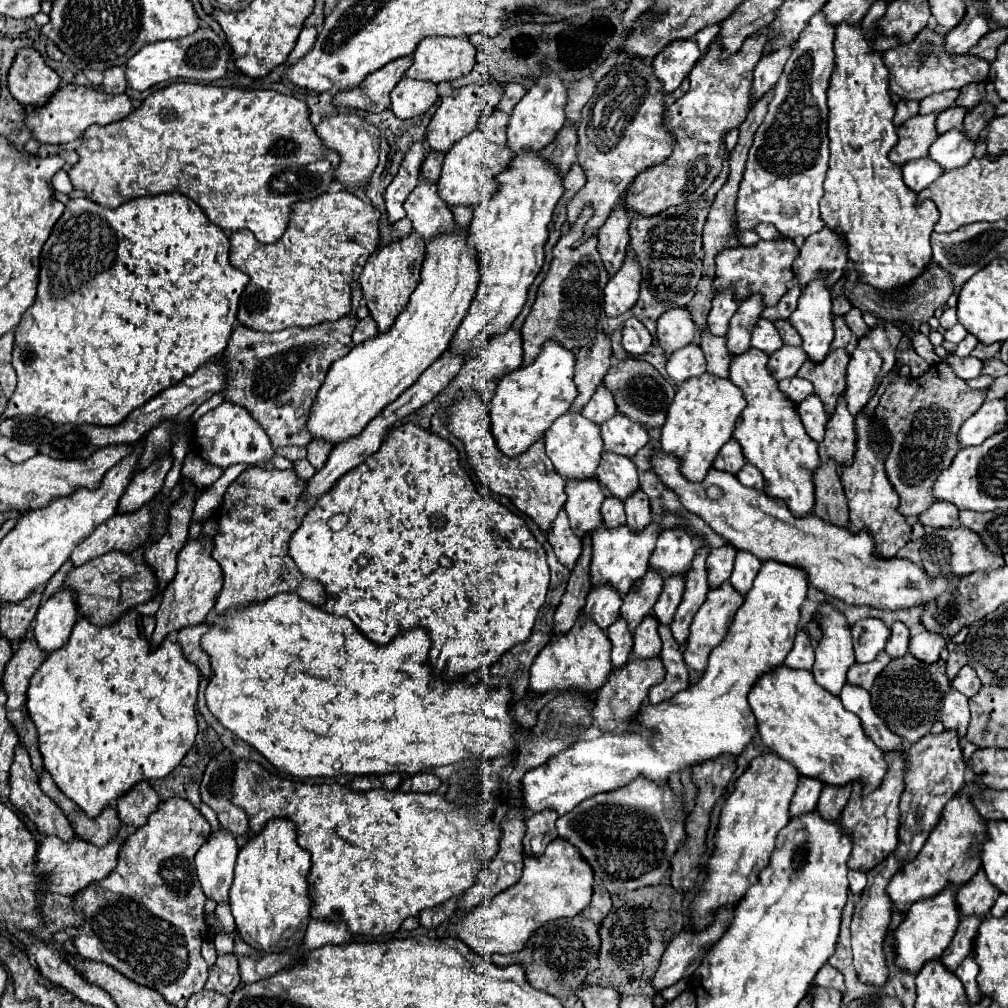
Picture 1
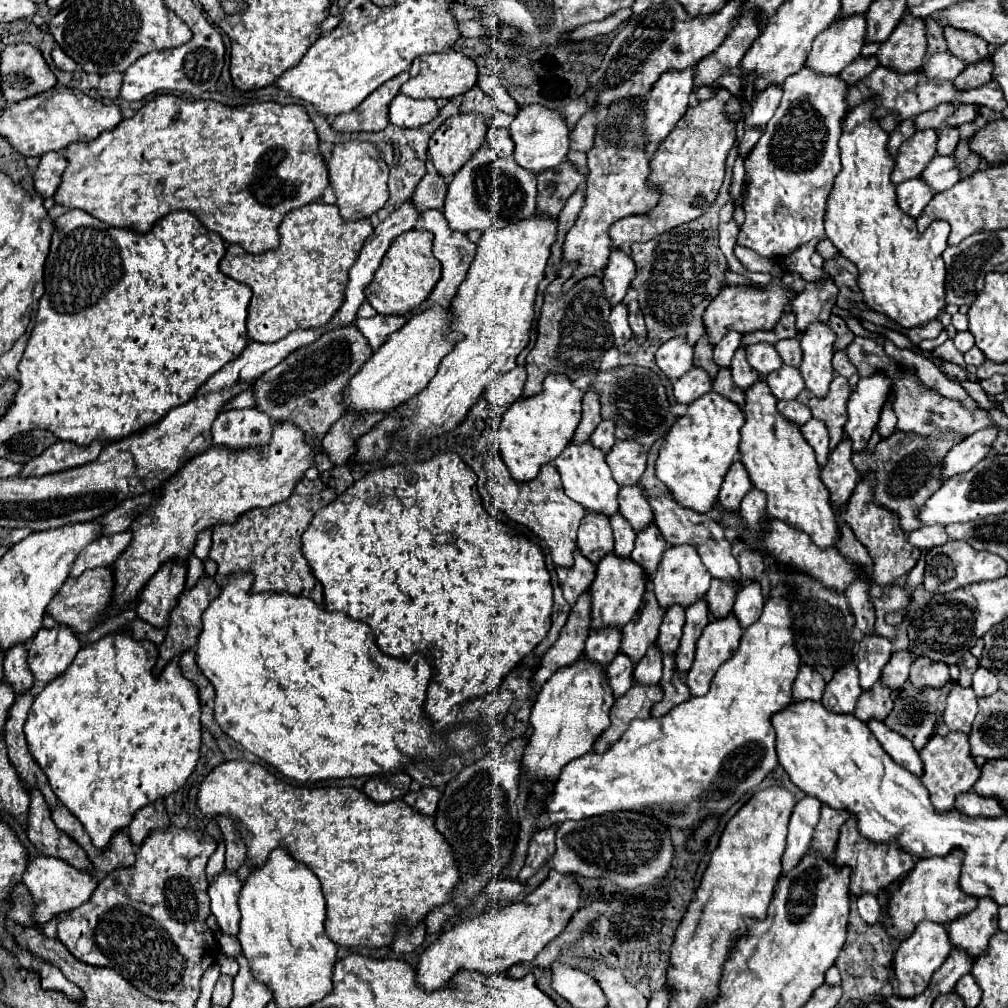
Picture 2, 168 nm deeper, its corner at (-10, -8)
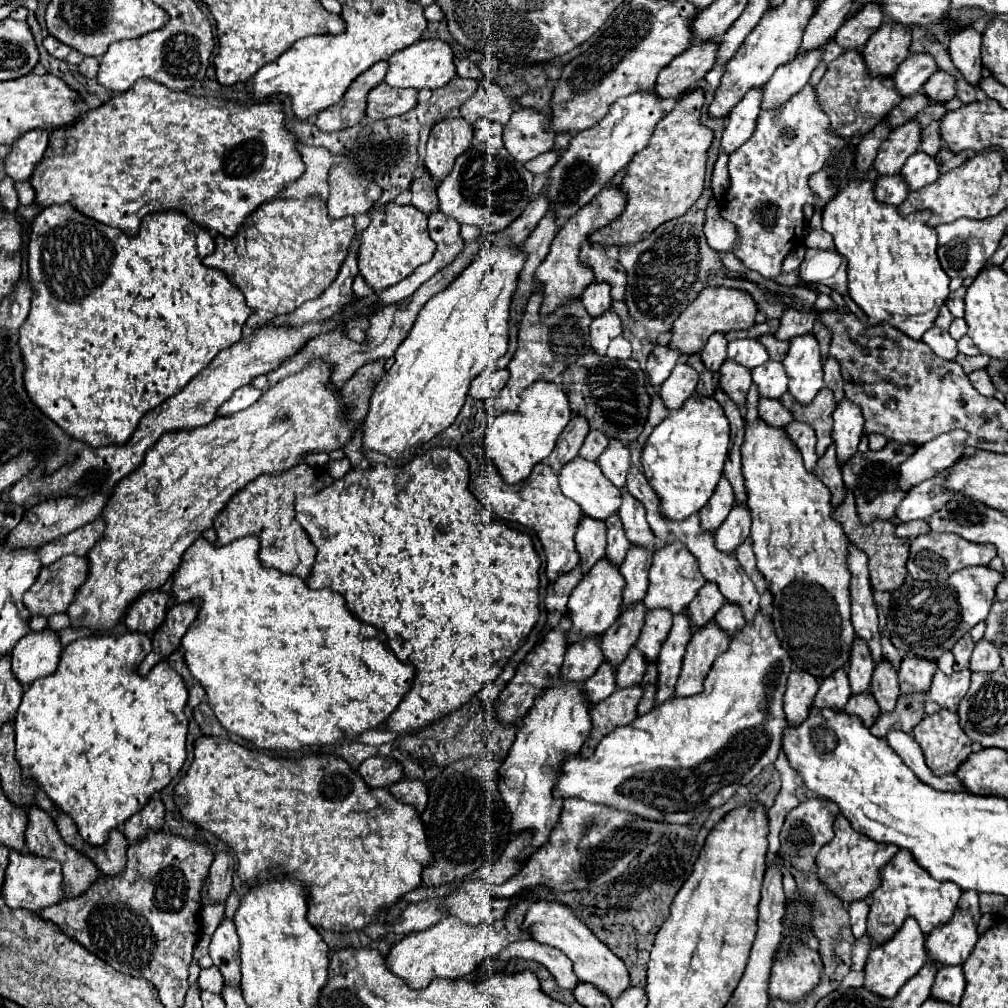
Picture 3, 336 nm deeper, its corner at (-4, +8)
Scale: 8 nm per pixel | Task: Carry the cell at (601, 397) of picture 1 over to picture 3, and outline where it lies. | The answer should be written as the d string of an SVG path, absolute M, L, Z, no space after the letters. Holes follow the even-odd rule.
M591 430L587 436L585 436L585 442L579 450L579 456L581 458L589 458L589 460L597 460L599 454L607 448L607 442L609 438L603 436L603 432L597 432L597 430Z

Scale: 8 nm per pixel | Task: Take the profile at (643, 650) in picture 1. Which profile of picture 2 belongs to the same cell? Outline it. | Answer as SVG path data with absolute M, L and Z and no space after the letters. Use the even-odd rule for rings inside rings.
M651 646L647 650L647 656L643 656L643 660L639 660L639 664L635 664L633 670L633 680L641 686L651 686L659 682L661 676L661 652L657 646Z

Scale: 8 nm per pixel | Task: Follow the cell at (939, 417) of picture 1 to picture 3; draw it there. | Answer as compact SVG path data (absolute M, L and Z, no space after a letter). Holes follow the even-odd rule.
M891 440L881 450L877 450L877 452L873 452L873 450L857 452L853 458L847 460L847 464L843 464L843 482L845 482L845 486L849 490L853 490L855 498L857 498L857 510L859 510L861 522L871 522L873 518L895 522L897 504L905 496L905 490L901 490L899 482L897 482L899 466L915 450L917 450L917 446L911 446L911 444L893 444L893 440Z

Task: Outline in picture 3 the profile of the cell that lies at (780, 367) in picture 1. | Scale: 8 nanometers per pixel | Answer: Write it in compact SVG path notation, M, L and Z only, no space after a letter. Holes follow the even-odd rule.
M765 362L757 368L751 370L753 372L753 382L759 388L759 394L763 398L779 398L785 390L787 390L787 376L785 376L785 368L781 362Z

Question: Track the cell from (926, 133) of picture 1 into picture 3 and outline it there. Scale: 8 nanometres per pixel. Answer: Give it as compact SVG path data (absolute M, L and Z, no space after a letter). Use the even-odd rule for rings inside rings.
M909 120L903 126L895 128L889 134L889 138L881 144L873 168L885 176L897 174L907 162L907 158L919 150L919 146L921 146L921 126L917 124L917 120Z

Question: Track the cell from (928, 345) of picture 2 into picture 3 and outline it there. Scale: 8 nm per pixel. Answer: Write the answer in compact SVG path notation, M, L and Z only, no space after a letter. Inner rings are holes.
M853 164L847 188L823 208L823 228L833 236L837 252L847 258L849 296L867 314L869 324L887 322L921 340L949 296L949 276L937 260L937 232L927 224L929 212L901 216L897 206L881 204L873 192L875 180L873 170L859 178Z

